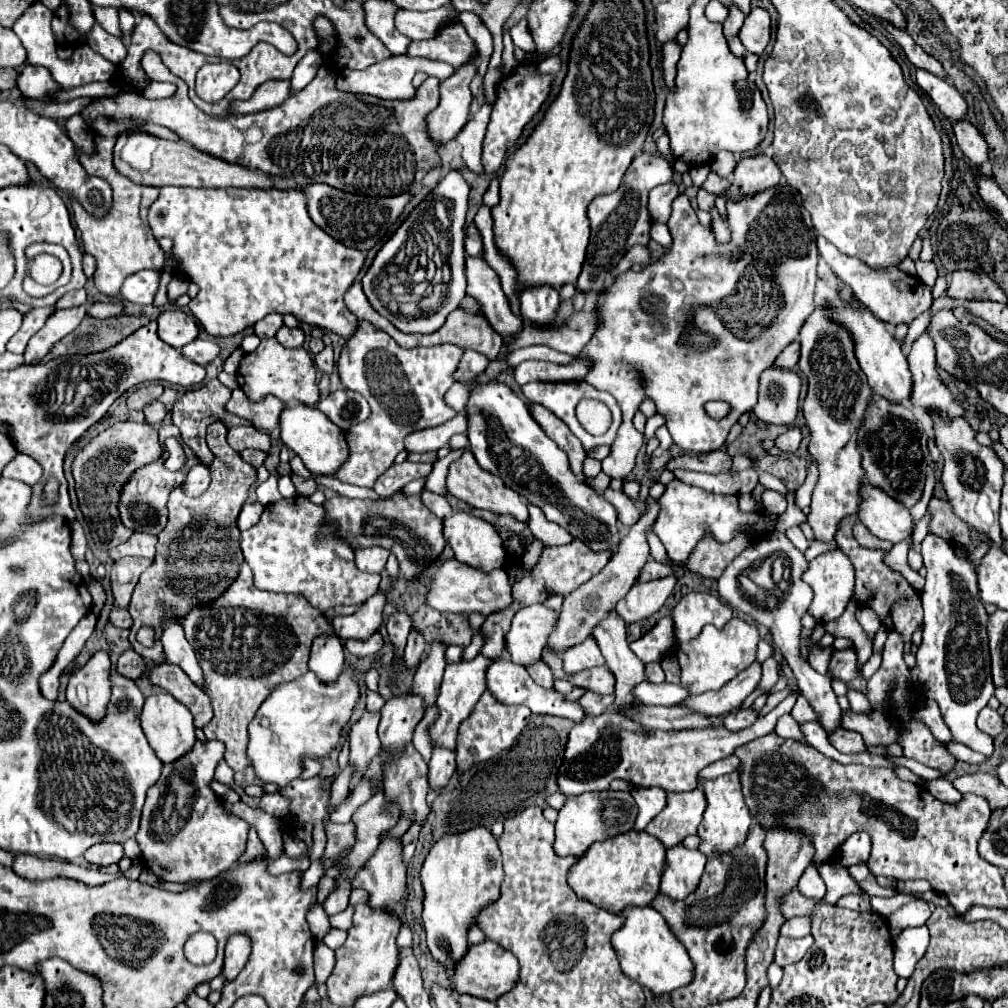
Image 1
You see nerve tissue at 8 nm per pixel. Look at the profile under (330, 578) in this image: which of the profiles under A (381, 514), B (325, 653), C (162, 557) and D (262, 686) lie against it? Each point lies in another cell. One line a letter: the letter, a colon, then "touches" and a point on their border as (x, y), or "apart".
A: touches (336, 529)
B: apart
C: touches (240, 546)
D: touches (280, 592)

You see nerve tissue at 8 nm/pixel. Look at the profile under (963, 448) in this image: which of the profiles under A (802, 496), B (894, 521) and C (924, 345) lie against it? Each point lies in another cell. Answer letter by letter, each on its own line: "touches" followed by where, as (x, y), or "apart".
A: apart
B: apart
C: touches (943, 416)

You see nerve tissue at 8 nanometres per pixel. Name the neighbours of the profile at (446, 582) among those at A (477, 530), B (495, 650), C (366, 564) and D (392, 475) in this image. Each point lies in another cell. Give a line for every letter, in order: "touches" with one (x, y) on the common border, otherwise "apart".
A: touches (477, 567)
B: touches (500, 609)
C: apart
D: apart

